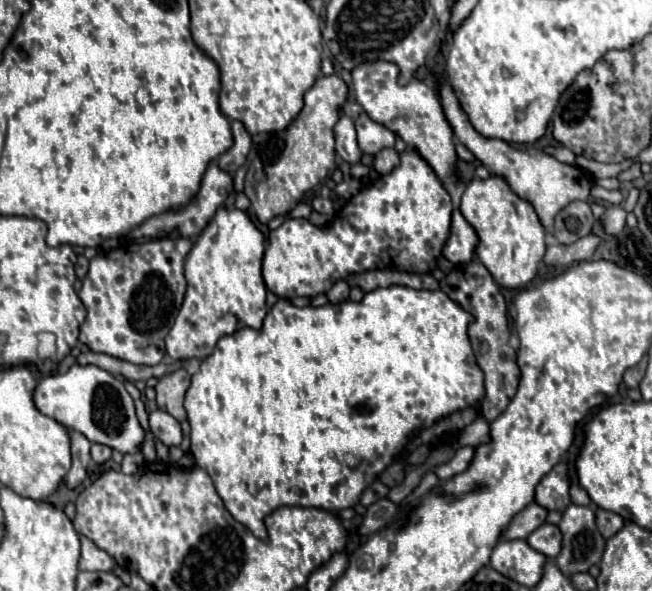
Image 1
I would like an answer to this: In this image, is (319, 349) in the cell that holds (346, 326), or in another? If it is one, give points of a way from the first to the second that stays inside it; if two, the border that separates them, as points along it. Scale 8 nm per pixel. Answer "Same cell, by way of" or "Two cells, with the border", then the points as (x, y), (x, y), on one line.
Same cell, by way of (330, 338)

